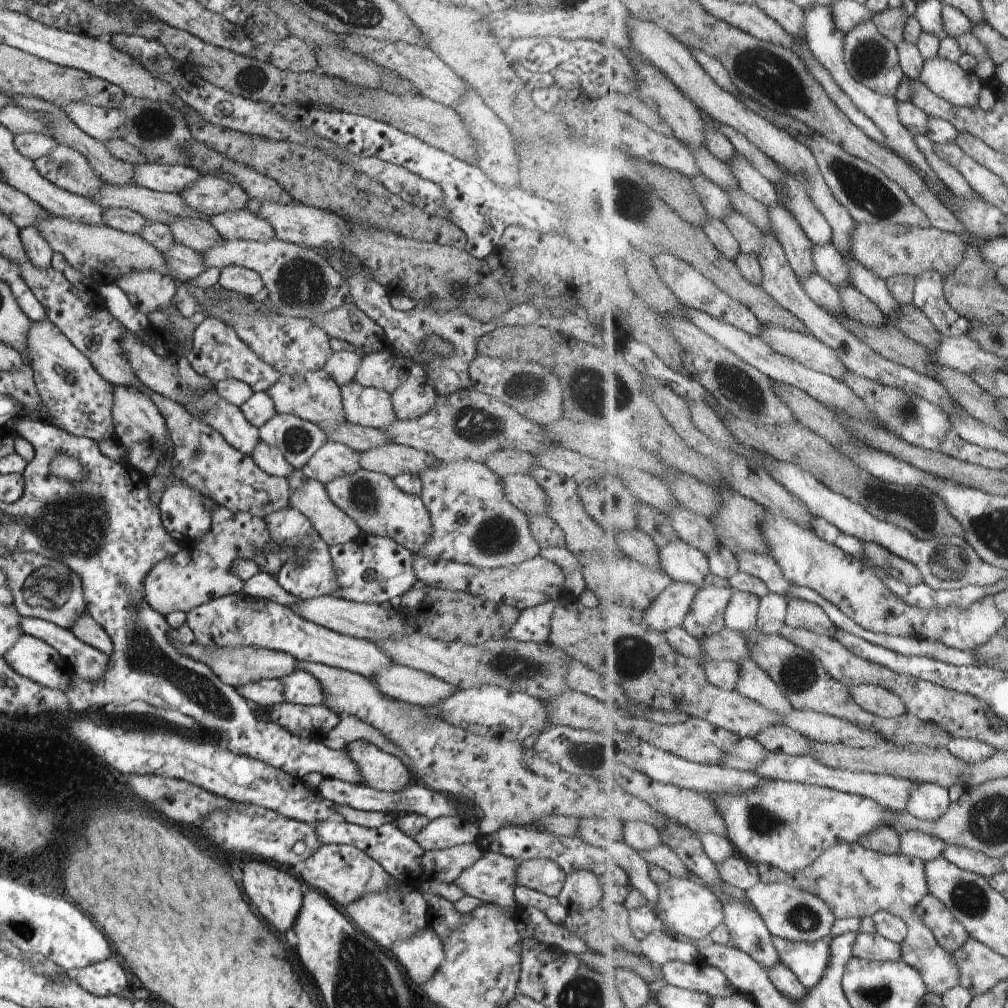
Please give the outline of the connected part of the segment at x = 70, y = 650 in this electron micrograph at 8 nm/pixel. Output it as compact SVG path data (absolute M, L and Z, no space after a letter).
M24 617L19 624L23 635L46 642L67 663L74 676L94 681L109 669L109 657L100 650L81 642L71 630L65 630L41 619Z

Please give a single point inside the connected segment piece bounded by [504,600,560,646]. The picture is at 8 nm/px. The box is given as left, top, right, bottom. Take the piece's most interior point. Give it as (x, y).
(534, 624)

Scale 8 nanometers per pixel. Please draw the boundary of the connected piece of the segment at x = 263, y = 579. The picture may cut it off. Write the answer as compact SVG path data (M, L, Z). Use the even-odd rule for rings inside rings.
M263 571L244 581L241 591L250 597L267 599L290 608L300 600L300 598L285 592L272 575Z

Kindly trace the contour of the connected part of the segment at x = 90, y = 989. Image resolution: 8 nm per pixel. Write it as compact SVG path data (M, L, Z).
M106 958L80 968L73 974L73 978L83 990L96 997L116 995L127 986L128 982L126 970L114 958Z

